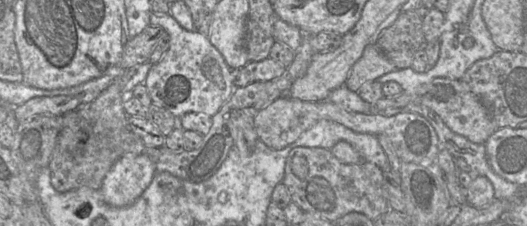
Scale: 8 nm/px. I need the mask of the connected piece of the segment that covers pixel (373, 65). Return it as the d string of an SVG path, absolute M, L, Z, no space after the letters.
M369 44L351 68L344 85L351 91L357 92L365 82L376 80L395 70L398 69L387 59L378 45Z

